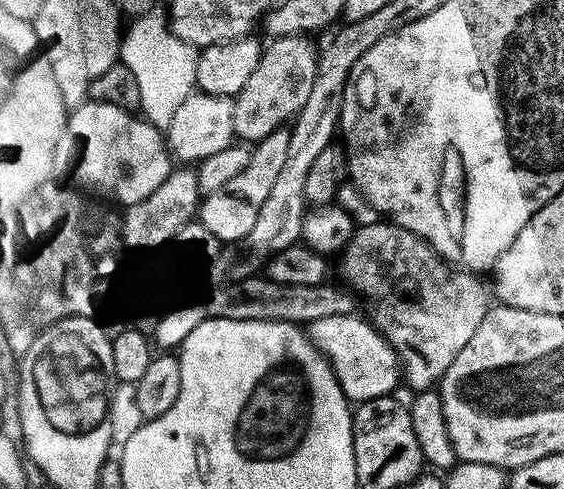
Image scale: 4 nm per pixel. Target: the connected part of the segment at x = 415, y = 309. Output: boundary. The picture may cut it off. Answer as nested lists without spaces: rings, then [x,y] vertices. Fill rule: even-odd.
[[[389,221],[358,227],[352,241],[341,252],[341,259],[345,286],[365,302],[367,299],[374,303],[373,318],[378,332],[394,346],[398,362],[402,364],[405,382],[410,382],[414,389],[433,388],[441,380],[448,365],[456,361],[456,353],[460,353],[460,349],[472,341],[472,333],[480,329],[480,321],[484,321],[488,310],[487,284],[485,287],[477,274],[447,263],[416,233]]]

